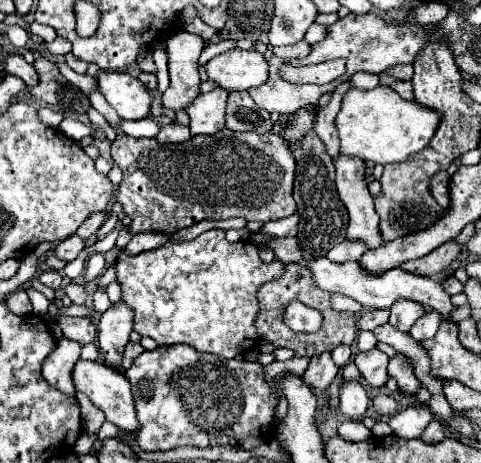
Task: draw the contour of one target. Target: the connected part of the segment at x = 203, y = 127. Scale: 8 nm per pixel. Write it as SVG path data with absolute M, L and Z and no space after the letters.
M214 87L208 93L200 93L186 109L190 117L192 135L214 135L224 129L224 111L226 111L228 91Z

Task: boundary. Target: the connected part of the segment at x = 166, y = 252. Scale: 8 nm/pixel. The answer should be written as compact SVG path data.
M210 229L192 241L168 241L154 251L138 255L128 255L120 249L114 265L116 281L122 289L122 301L134 311L134 331L154 339L158 345L186 343L196 351L222 355L226 359L234 359L258 345L258 333L254 327L258 313L256 291L262 283L280 277L282 273L280 261L262 263L254 243L230 243L226 241L222 229Z

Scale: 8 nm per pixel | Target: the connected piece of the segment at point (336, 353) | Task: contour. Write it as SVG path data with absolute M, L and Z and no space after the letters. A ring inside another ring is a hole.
M348 345L336 347L336 349L332 351L332 359L334 359L334 363L336 363L338 367L344 367L344 365L350 361L350 357L352 357L352 349L350 349Z

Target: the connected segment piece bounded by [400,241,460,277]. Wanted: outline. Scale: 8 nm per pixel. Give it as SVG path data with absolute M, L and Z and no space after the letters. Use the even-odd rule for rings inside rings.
M448 241L444 245L440 245L438 249L434 249L432 253L414 259L414 261L406 261L404 265L400 265L404 271L416 273L420 277L432 277L436 273L442 273L444 269L450 267L450 263L460 255L460 245L456 241Z

